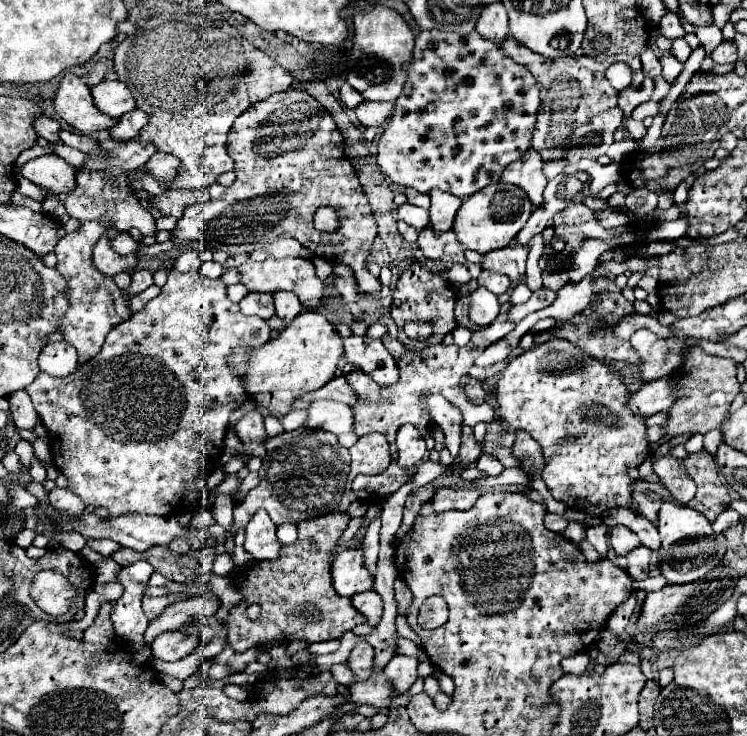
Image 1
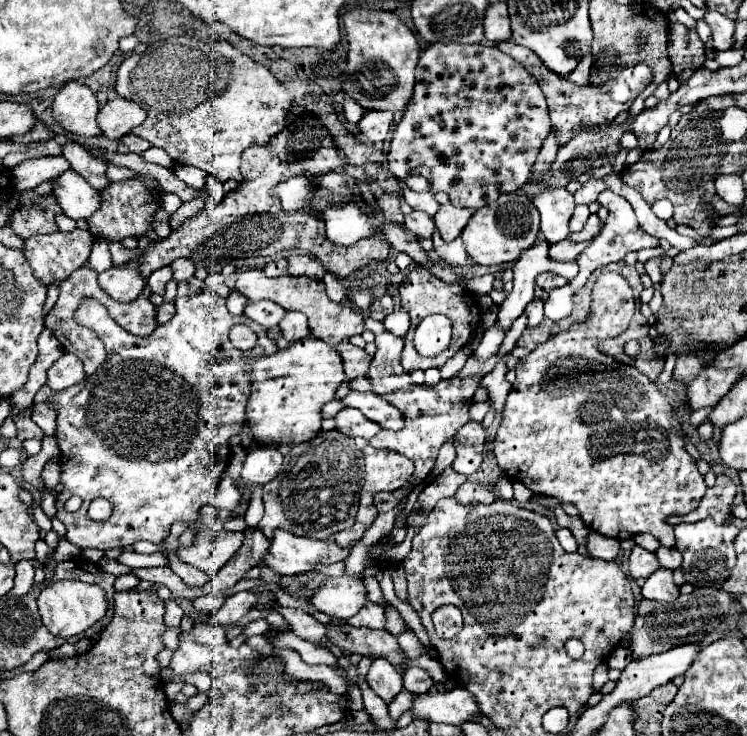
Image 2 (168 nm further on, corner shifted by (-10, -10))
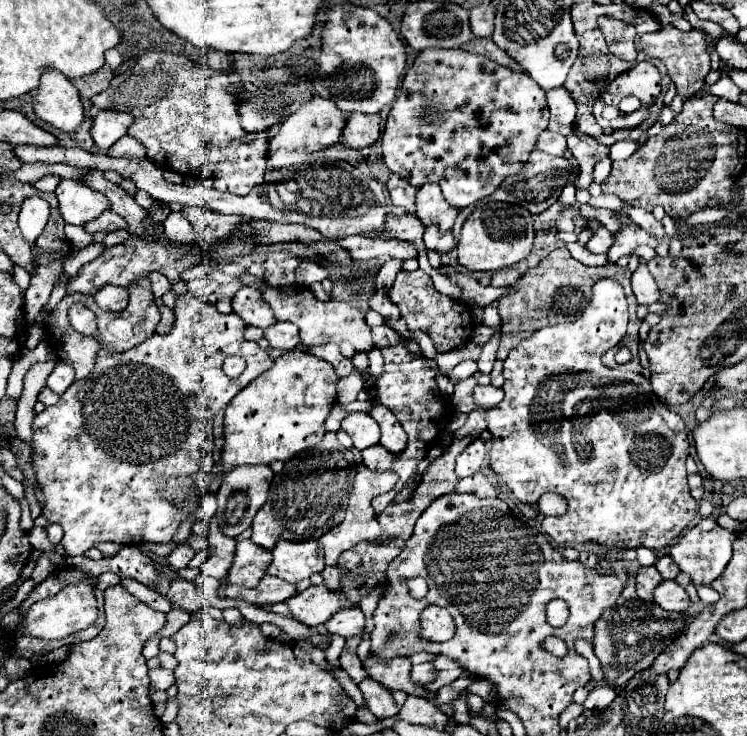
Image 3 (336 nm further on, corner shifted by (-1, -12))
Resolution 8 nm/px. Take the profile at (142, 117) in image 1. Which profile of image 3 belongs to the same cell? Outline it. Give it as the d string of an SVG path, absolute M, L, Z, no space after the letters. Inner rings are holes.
M123 136L121 140L117 140L109 150L109 156L123 156L123 158L145 158L147 150L143 148L141 142L137 142L131 136Z

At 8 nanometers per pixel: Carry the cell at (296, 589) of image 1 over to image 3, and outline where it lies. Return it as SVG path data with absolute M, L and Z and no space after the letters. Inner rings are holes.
M373 652L365 658L363 668L367 670L367 674L371 678L375 678L377 682L381 682L385 688L389 690L403 690L407 694L417 694L423 698L431 698L435 696L433 692L427 694L423 686L415 686L409 680L409 672L411 672L411 660L407 656L397 656L397 658L389 658L383 660L381 656L373 656Z

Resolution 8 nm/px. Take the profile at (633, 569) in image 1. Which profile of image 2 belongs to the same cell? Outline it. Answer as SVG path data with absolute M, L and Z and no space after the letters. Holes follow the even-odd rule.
M660 568L650 578L646 578L646 584L642 586L642 596L658 602L674 602L674 598L680 596L680 588L674 584L672 572Z

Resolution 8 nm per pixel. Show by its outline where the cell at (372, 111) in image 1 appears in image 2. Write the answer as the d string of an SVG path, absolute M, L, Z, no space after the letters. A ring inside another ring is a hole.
M370 110L358 122L358 130L360 130L360 134L364 134L366 140L382 142L392 128L392 120L394 120L394 114L390 114L390 112Z

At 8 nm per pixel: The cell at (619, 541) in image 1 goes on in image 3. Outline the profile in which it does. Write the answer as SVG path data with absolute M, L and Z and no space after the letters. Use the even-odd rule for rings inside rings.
M639 566L637 570L637 578L635 578L635 584L637 584L637 594L641 600L647 600L651 602L653 600L653 584L661 582L661 574L657 572L655 566Z

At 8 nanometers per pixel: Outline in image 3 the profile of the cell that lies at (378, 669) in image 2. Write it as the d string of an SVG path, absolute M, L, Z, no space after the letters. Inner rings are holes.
M365 678L365 680L359 684L359 688L361 688L361 692L363 692L363 698L365 698L367 708L369 708L377 718L389 718L389 716L397 716L397 714L399 714L395 702L393 702L391 692L389 692L383 684L377 684L377 680Z

